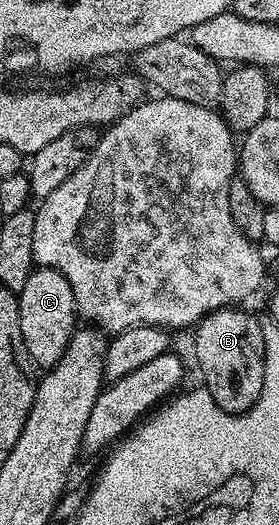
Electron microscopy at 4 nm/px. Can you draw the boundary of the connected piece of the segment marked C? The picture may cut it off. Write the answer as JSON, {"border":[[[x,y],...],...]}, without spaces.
{"border":[[[35,266],[24,281],[24,289],[17,292],[20,313],[20,333],[24,337],[24,349],[28,349],[31,364],[38,369],[49,369],[64,357],[68,341],[76,330],[76,308],[72,285],[56,268]]]}

